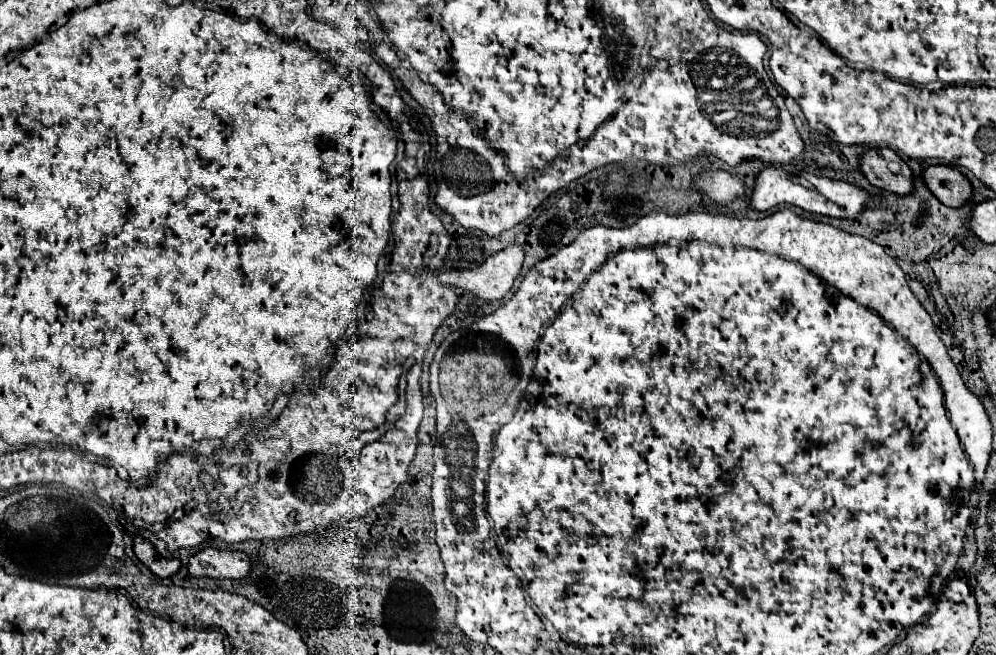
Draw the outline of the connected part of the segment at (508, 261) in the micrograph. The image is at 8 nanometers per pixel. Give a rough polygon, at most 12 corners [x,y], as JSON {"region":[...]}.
{"region":[[509,245],[475,269],[441,271],[443,285],[487,303],[511,291],[525,255]]}

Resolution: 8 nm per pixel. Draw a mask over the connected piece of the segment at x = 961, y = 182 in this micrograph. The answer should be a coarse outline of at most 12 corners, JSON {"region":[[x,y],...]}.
{"region":[[927,167],[923,181],[943,205],[961,207],[973,195],[953,167]]}

